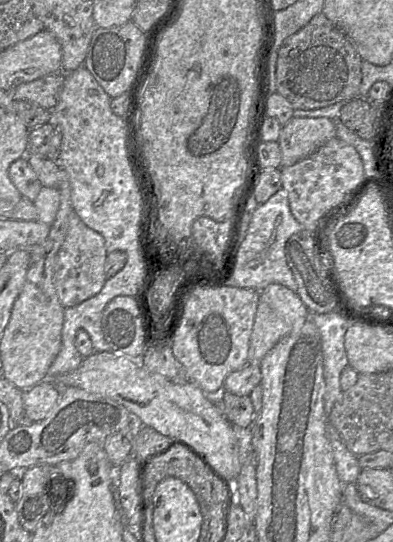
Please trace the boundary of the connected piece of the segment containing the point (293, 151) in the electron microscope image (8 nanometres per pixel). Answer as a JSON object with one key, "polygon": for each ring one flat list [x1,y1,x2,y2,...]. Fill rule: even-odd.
{"polygon":[[292,117,281,128,278,139,282,152,281,167,309,157,335,137,336,127,329,118]]}

